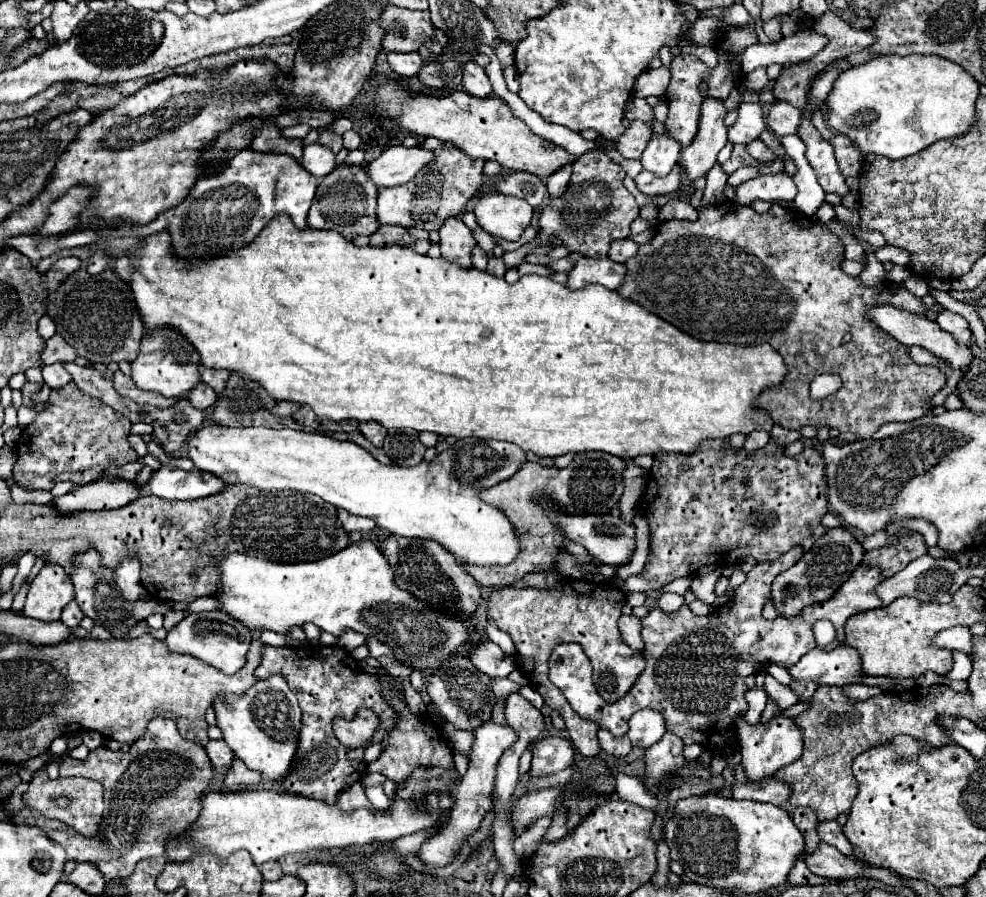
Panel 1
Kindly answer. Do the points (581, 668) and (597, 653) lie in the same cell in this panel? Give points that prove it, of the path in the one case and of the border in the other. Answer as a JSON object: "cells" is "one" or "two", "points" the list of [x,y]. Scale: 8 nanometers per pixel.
{"cells":"two","points":[[568,643],[577,643],[583,647],[583,652],[585,652],[593,665],[593,684],[595,684],[597,691]]}

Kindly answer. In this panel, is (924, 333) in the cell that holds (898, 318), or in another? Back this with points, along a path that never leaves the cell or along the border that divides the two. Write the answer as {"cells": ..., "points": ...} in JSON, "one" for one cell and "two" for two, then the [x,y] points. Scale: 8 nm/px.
{"cells":"one","points":[[911,328]]}

